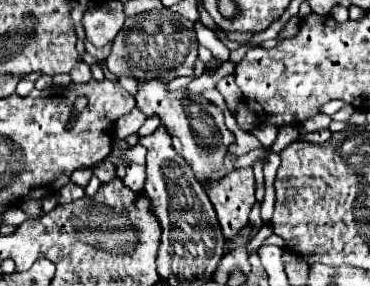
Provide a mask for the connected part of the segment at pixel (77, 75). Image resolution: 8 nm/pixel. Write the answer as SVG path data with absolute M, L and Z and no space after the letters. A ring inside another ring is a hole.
M84 62L78 63L70 72L70 77L75 84L88 82L92 77L90 66Z

